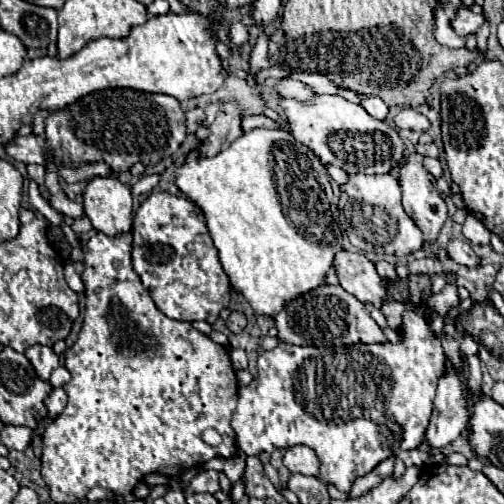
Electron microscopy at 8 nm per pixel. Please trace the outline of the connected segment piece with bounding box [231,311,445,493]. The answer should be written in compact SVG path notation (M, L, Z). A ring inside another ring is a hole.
M413 311L403 313L403 325L401 325L399 333L403 337L403 343L399 343L399 345L383 343L383 345L343 345L343 347L331 347L331 349L327 349L327 347L317 349L317 347L299 347L299 345L281 343L271 351L263 351L259 357L259 363L257 363L257 369L259 369L257 379L253 379L251 385L247 385L247 387L239 387L239 405L237 405L237 409L233 413L233 421L231 421L231 425L237 433L239 449L245 455L259 455L261 451L273 453L275 449L287 449L293 445L307 445L319 457L319 463L321 463L319 479L323 483L333 483L343 493L349 493L353 481L357 477L363 477L369 471L373 471L383 459L397 455L403 449L417 449L425 439L427 421L431 417L431 405L433 405L433 397L435 397L435 385L437 385L439 375L443 375L443 369L445 369L445 353L443 353L441 341L437 337L431 337L429 321L421 315L415 315Z

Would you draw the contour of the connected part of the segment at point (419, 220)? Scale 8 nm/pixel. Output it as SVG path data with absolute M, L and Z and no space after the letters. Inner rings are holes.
M413 153L401 165L401 191L405 213L421 229L425 245L433 245L447 219L447 205L433 183L433 175L423 167L423 157Z

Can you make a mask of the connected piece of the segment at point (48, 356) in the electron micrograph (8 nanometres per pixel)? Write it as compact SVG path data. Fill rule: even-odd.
M33 345L25 351L25 357L31 361L31 365L35 367L35 371L39 373L39 377L49 379L51 371L59 367L59 357L55 355L55 351L51 347L43 347L43 345Z

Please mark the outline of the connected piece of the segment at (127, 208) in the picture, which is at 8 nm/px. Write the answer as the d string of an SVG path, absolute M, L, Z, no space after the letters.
M95 177L83 195L85 215L93 227L109 237L131 231L133 195L127 185L111 177Z

